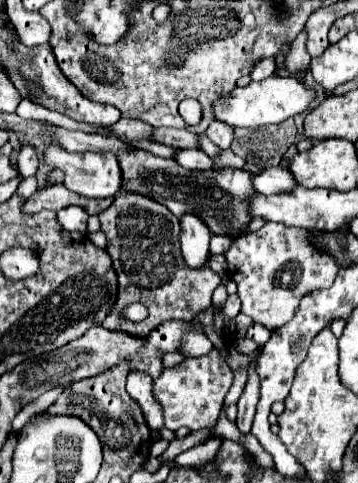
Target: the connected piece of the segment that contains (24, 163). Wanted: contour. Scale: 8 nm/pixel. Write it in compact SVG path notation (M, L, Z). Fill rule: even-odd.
M24 146L20 150L20 160L18 160L18 168L20 168L20 174L26 178L26 176L34 176L36 170L38 170L38 164L40 164L40 154L34 146Z

